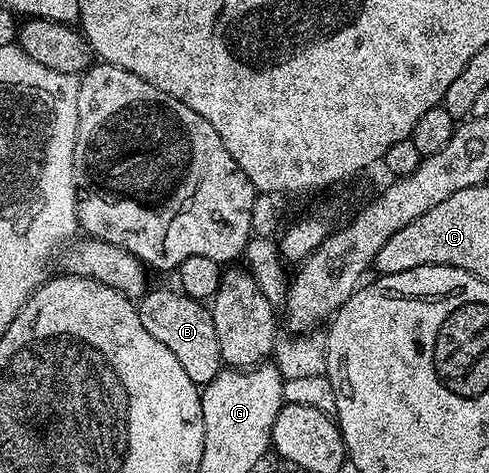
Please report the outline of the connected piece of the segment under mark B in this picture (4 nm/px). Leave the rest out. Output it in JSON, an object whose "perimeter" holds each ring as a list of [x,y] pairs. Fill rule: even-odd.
{"perimeter":[[[149,288],[138,301],[138,319],[142,319],[142,327],[158,339],[178,359],[182,371],[190,375],[195,385],[209,385],[222,368],[218,335],[214,331],[214,319],[211,308],[205,302],[187,297],[179,288],[155,289]]]}

